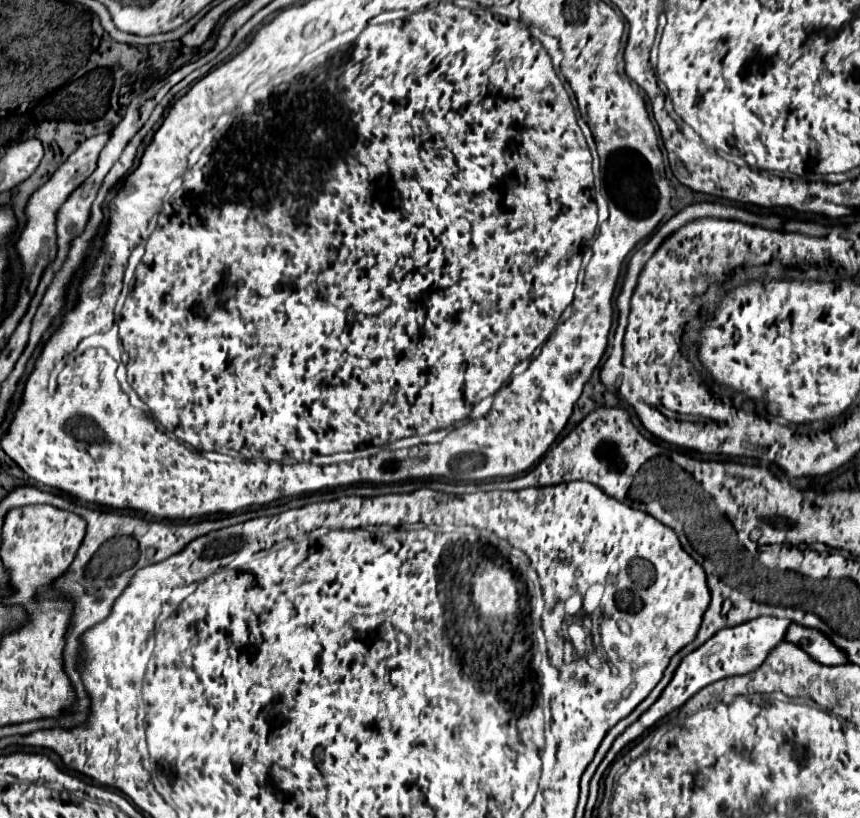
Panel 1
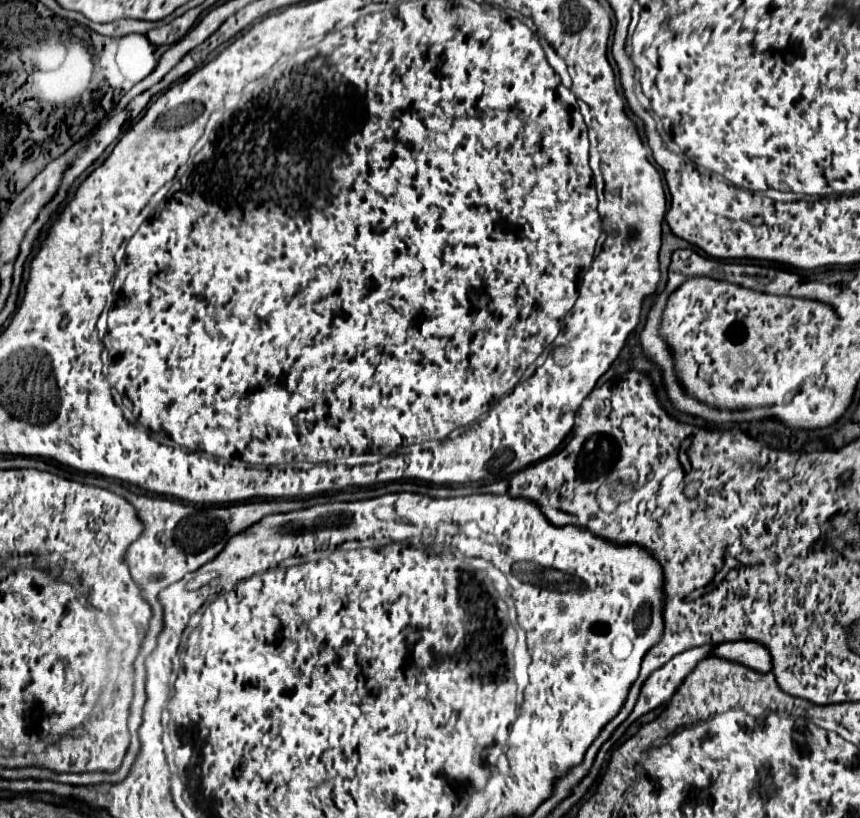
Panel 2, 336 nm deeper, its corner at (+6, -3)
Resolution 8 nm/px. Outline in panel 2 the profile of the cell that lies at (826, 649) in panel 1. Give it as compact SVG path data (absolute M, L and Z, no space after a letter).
M755 641L719 643L719 645L713 647L713 651L709 655L751 667L753 671L759 671L759 673L771 671L771 659L767 655L767 649L759 643L755 643Z

